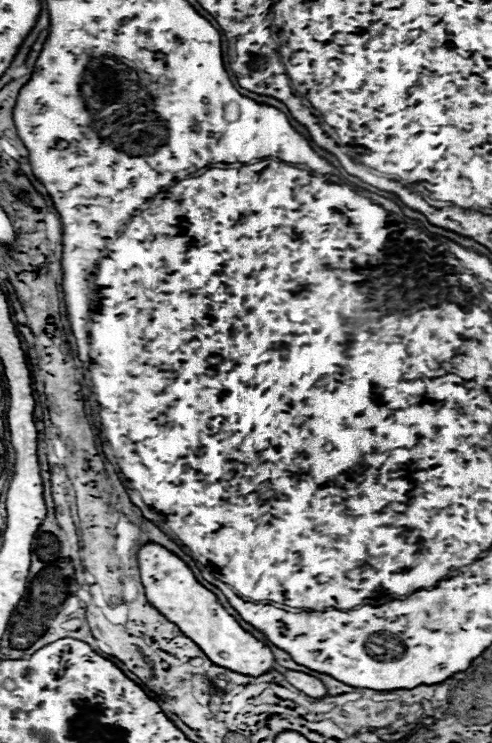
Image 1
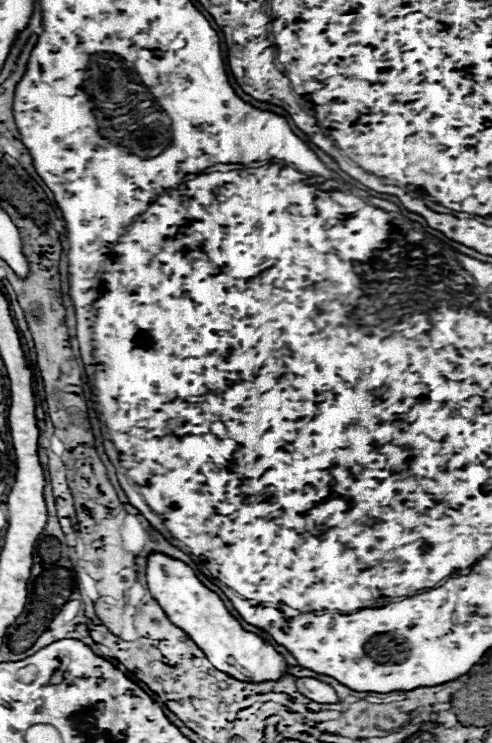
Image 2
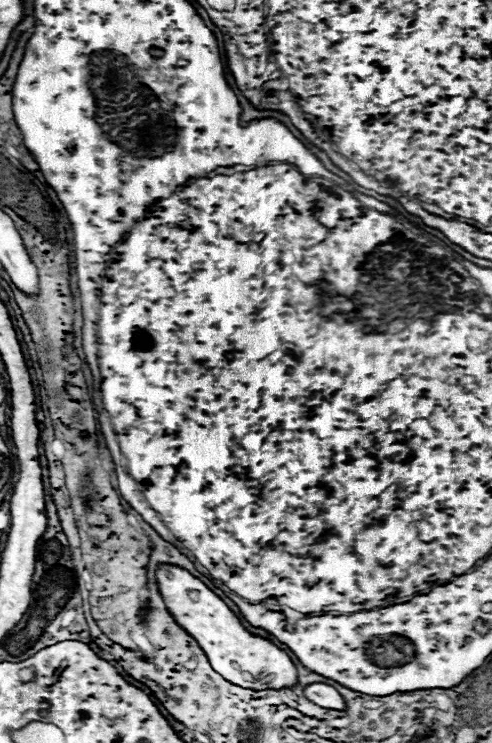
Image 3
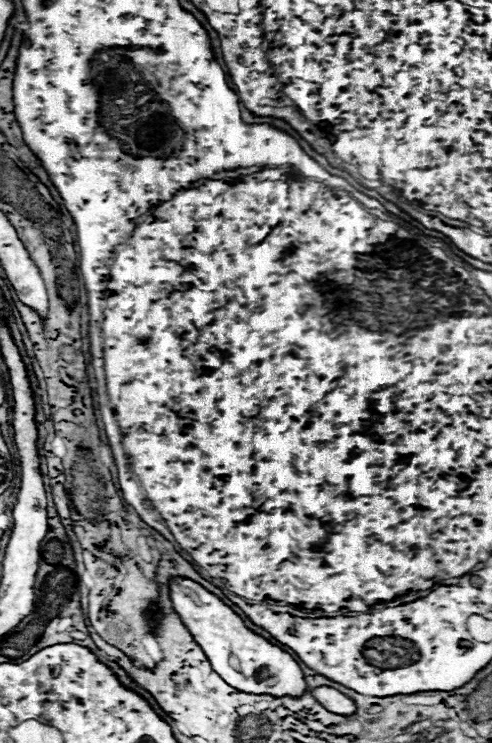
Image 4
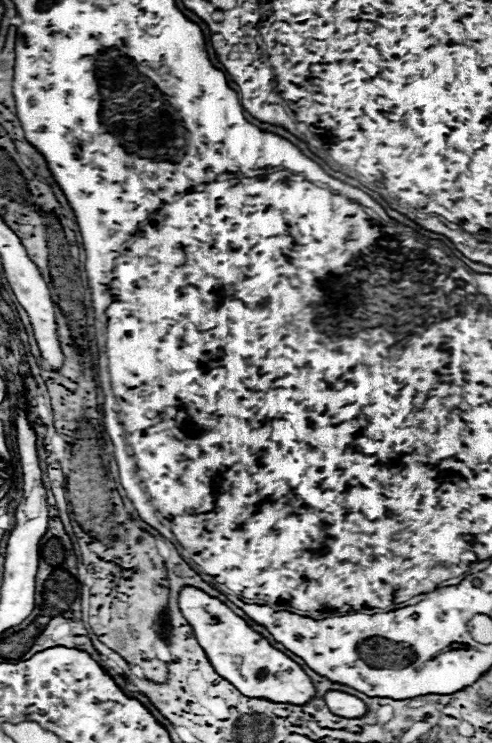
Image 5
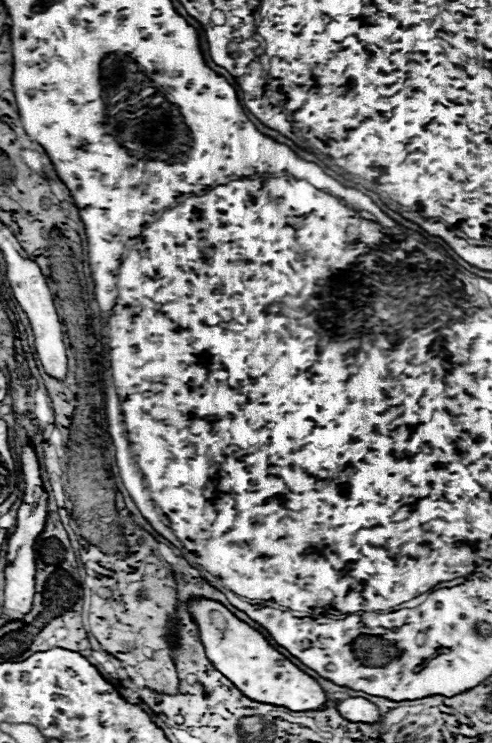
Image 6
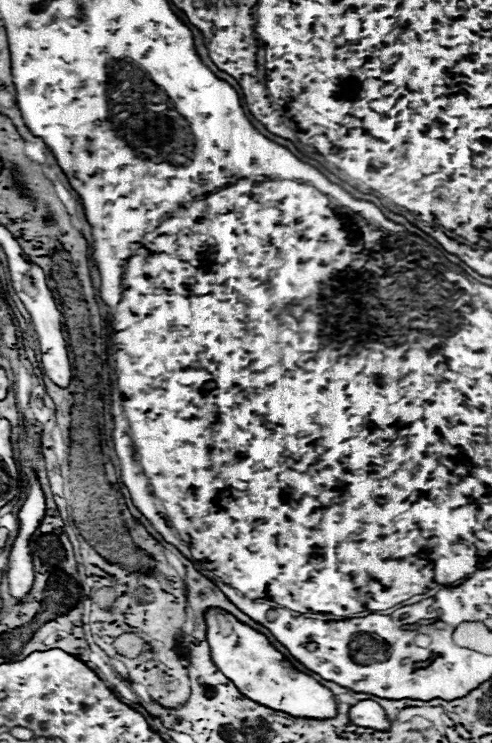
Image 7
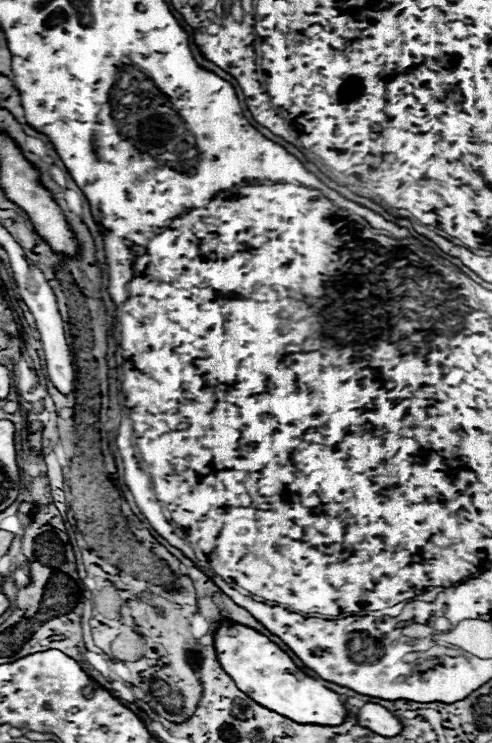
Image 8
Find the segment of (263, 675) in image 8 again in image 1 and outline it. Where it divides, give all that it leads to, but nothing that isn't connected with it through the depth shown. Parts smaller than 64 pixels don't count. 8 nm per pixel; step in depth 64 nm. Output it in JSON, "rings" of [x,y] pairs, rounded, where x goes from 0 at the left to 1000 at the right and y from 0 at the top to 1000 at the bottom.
{"rings":[[[297,732],[280,743],[280,756],[301,810],[317,816],[346,837],[354,837],[382,859],[390,859],[439,896],[516,913],[557,902],[561,888],[553,875],[537,864],[516,859],[508,851],[500,851],[480,837],[480,832],[472,832],[455,821],[439,799],[398,781],[374,754],[321,732]]]}

